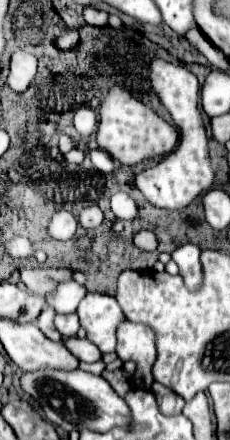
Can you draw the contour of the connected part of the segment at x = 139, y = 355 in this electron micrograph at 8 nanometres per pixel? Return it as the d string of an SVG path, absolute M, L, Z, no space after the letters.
M126 320L118 328L116 352L122 360L136 362L136 374L134 374L136 388L150 390L154 384L152 366L154 366L154 356L156 356L152 330L146 326L136 326Z

